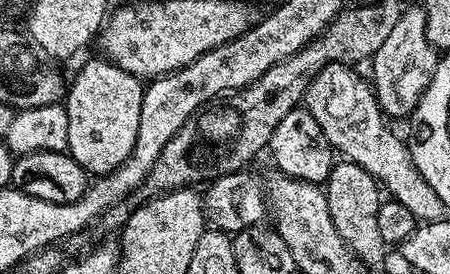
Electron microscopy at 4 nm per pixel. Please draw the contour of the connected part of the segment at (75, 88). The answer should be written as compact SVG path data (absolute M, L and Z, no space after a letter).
M105 57L90 59L68 83L64 106L68 113L66 151L91 176L112 173L134 152L136 133L140 133L143 80L120 69Z

